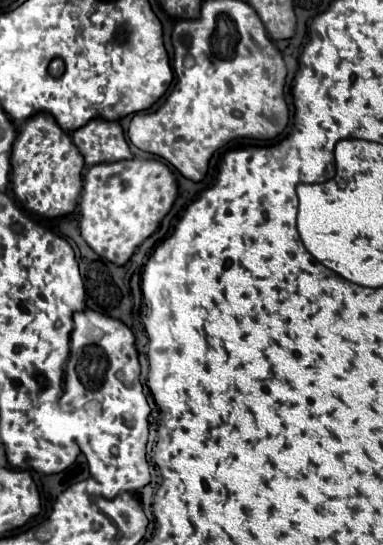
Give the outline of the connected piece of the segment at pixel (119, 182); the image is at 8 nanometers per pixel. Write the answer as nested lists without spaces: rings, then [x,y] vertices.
[[[121,160],[95,164],[87,170],[81,192],[79,232],[101,258],[123,266],[135,250],[159,228],[177,198],[173,172],[159,160]]]

